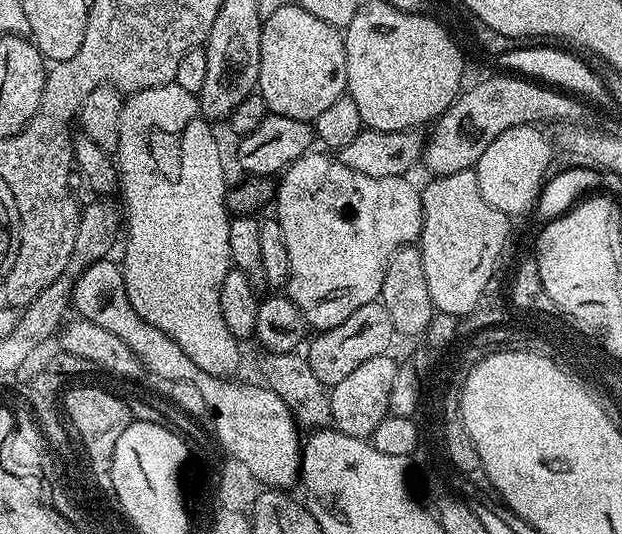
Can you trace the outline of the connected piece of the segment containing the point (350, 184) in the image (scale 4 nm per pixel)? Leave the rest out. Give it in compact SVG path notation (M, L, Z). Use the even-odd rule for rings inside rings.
M308 152L283 171L278 179L278 182L280 181L279 195L275 198L273 214L274 217L279 219L281 232L285 232L285 244L289 247L289 268L293 277L287 281L286 293L297 304L297 308L301 308L308 327L312 331L322 332L329 328L337 328L337 324L343 323L344 320L349 320L349 316L353 316L353 312L357 312L357 308L361 308L379 298L381 284L385 280L385 268L389 264L391 257L401 247L409 246L419 241L419 234L423 231L423 196L420 187L418 185L415 187L413 183L407 182L411 180L406 177L374 178L373 176L361 176L361 172L355 172L353 168L345 168L345 164L341 164L338 157L332 156L327 152L322 152L323 154L315 153Z

